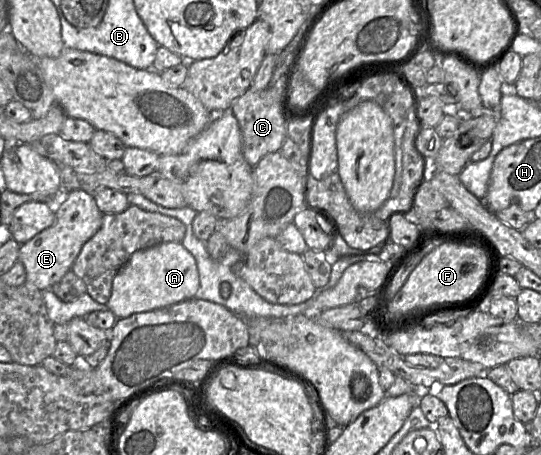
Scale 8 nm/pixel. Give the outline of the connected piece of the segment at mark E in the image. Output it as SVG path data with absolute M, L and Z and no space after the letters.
M72 190L54 206L55 222L32 239L20 245L18 261L26 271L25 284L39 290L51 289L71 270L83 245L95 235L102 224L103 213L97 207L94 194Z

